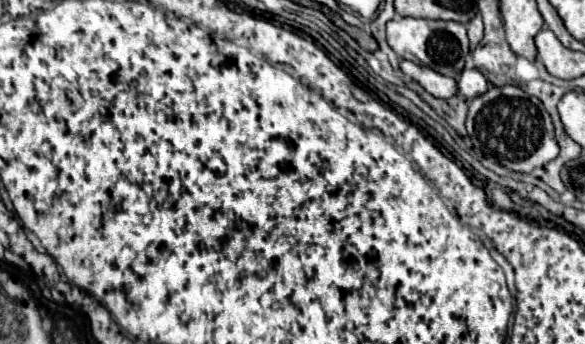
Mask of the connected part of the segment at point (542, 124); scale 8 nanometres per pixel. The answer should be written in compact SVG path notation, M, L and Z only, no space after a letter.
M490 86L482 96L468 102L466 130L472 150L482 156L492 156L508 172L532 172L548 164L560 152L550 114L536 96L528 96L518 86Z

